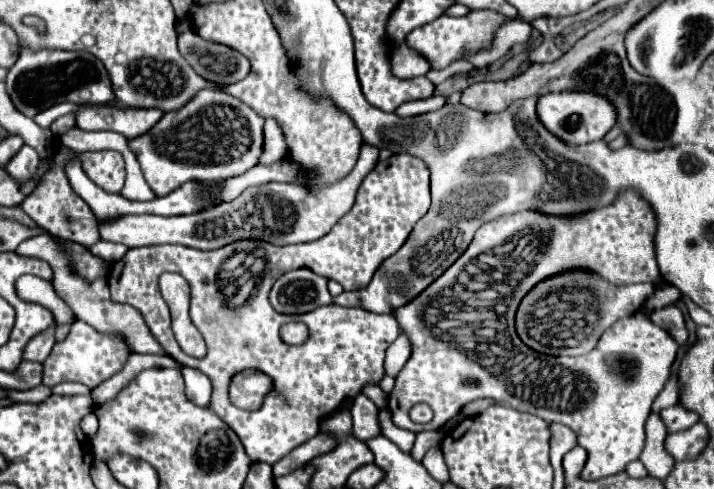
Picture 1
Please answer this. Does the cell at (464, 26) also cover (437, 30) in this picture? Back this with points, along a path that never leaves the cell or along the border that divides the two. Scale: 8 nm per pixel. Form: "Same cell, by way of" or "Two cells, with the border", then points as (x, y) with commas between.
Same cell, by way of (446, 27)

